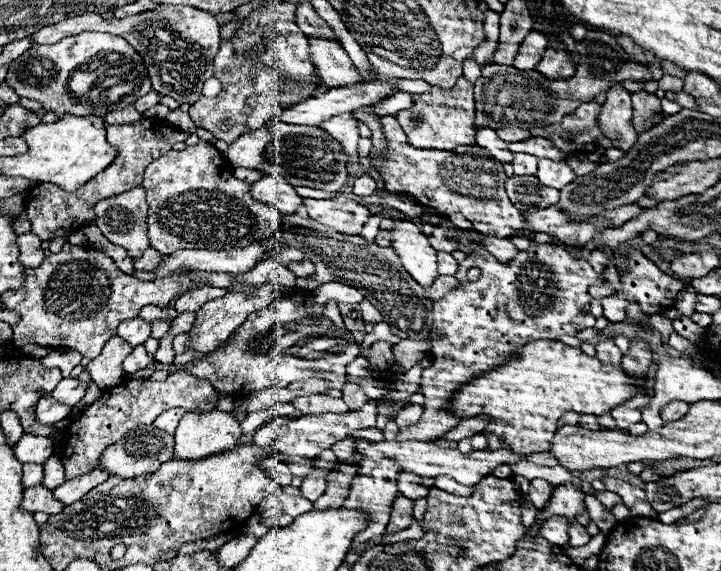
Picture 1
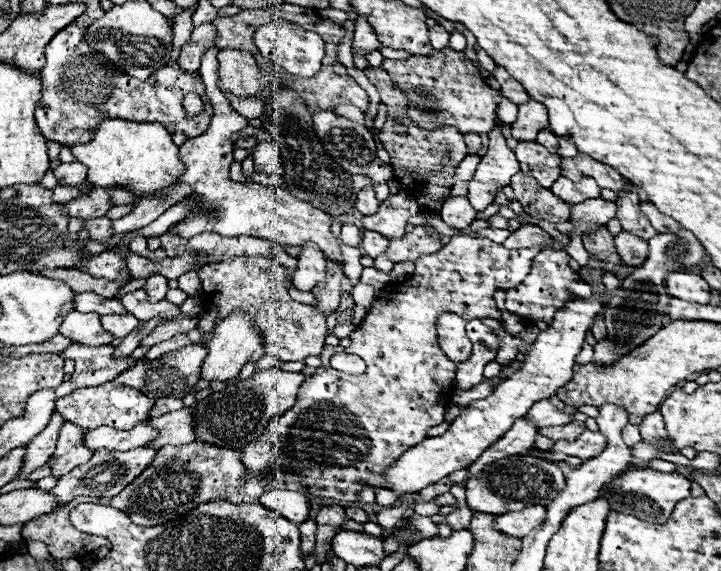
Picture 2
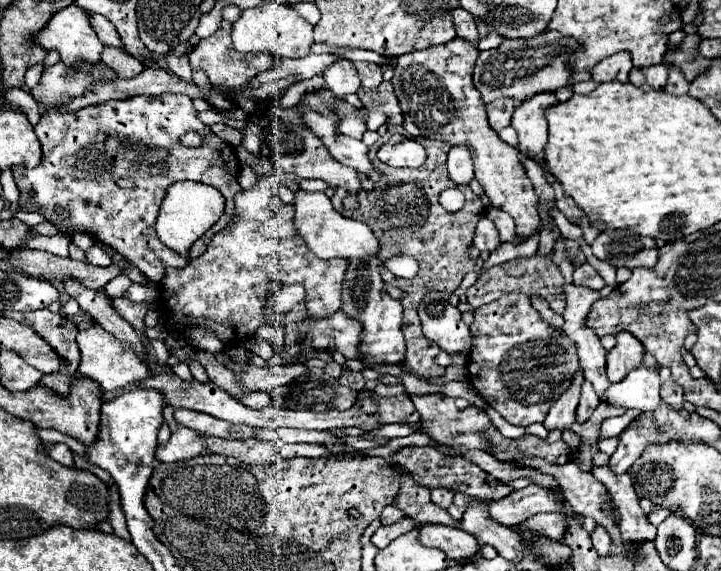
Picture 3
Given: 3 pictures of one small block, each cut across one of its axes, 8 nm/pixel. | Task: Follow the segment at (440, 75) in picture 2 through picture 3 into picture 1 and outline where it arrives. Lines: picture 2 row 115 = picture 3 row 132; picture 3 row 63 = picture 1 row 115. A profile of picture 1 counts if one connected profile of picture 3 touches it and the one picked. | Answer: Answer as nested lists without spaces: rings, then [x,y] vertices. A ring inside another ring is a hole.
[[[460,78],[454,88],[432,88],[428,94],[416,94],[414,106],[410,110],[400,110],[396,114],[400,126],[408,136],[408,144],[428,150],[456,150],[458,146],[474,146],[474,84]]]

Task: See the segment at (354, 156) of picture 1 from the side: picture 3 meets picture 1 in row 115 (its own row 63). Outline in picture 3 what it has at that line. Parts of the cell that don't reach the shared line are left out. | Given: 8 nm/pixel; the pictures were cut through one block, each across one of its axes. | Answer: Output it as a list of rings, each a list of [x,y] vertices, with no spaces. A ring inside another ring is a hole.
[[[342,60],[330,66],[324,72],[324,80],[326,80],[326,88],[330,88],[338,98],[352,94],[360,88],[360,78],[356,76],[356,68],[350,60]]]

